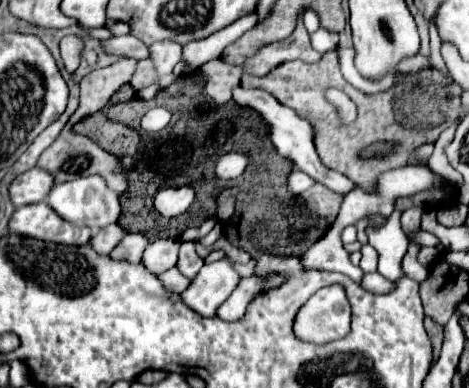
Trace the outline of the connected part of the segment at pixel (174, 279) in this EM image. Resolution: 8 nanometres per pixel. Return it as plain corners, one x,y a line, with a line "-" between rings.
178,268
174,270
166,270
164,274
160,274
160,280
164,282
164,286
170,290
170,292
184,292
188,286
190,286
190,278
186,278

